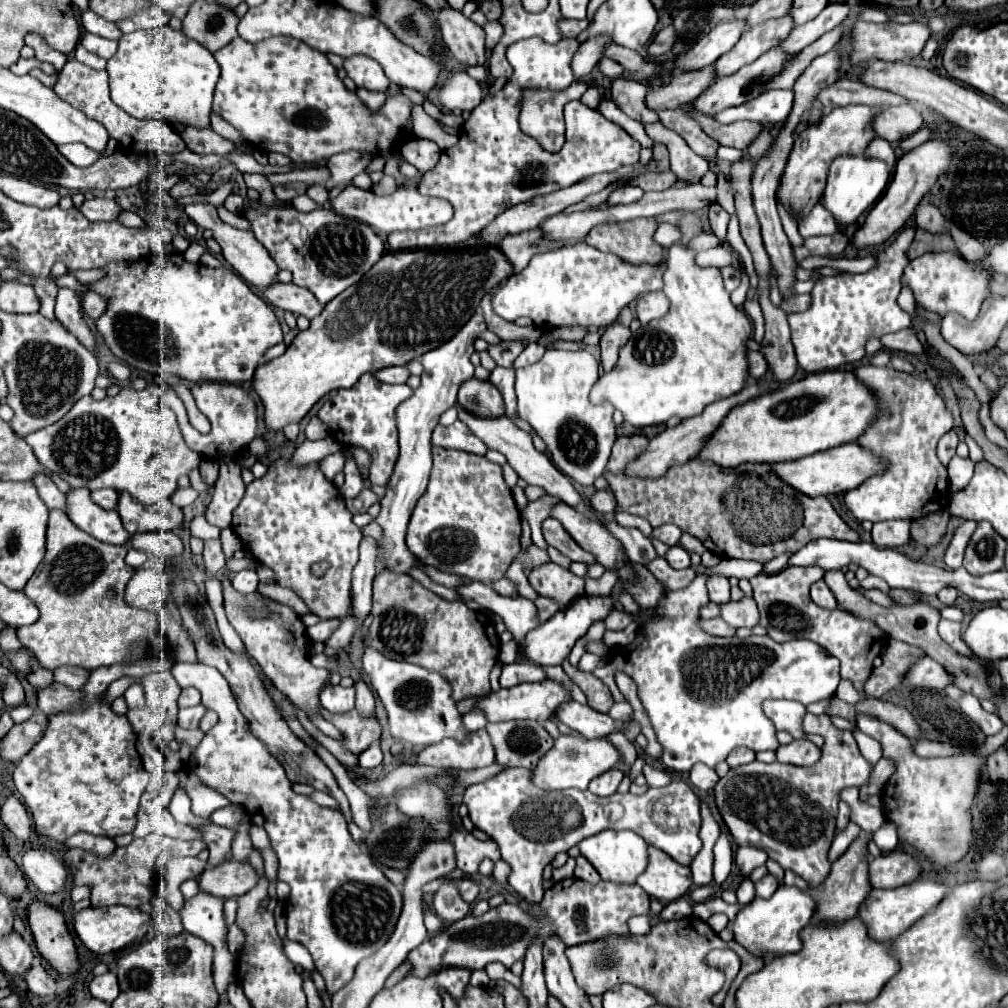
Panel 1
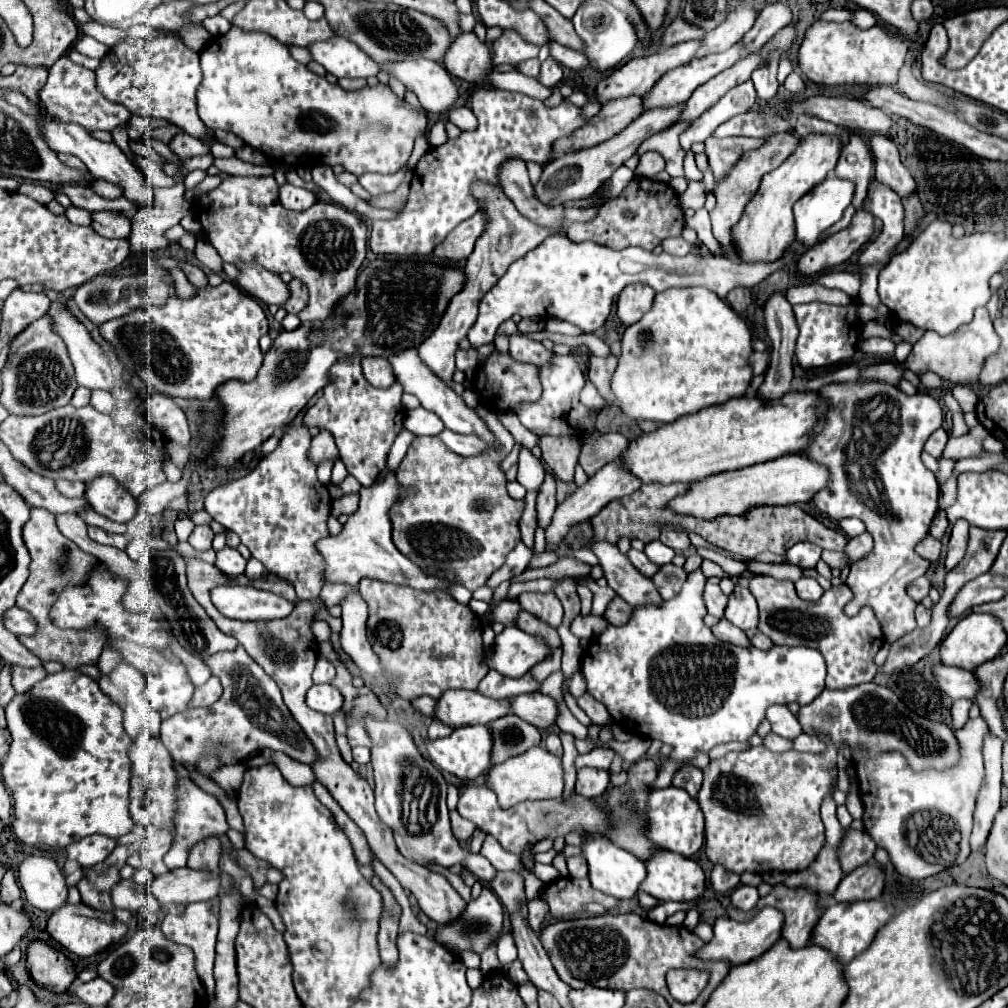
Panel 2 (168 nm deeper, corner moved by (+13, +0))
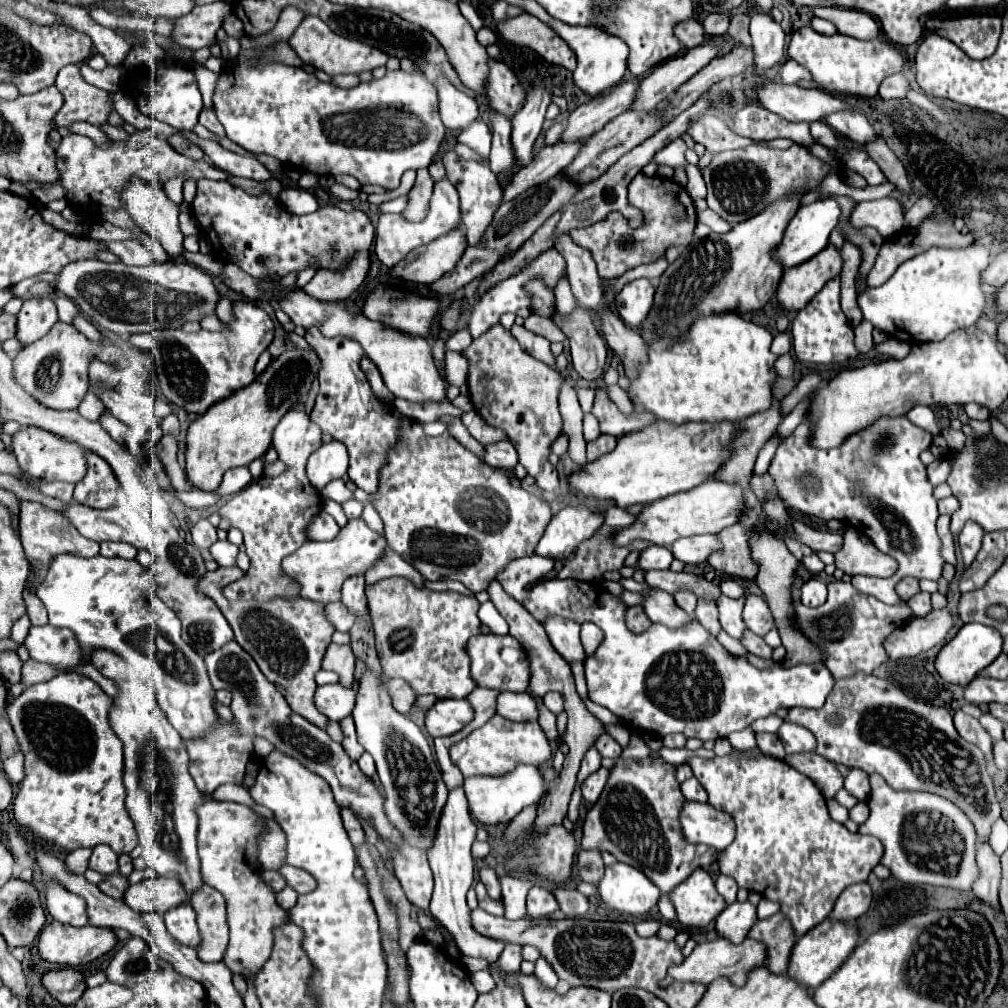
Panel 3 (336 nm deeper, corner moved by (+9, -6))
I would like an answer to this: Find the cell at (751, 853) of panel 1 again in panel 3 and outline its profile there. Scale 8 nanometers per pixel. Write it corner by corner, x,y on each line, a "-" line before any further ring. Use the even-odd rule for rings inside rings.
719,875
717,881
715,881
715,885
717,885
717,891
725,897
727,903
733,903
733,901
735,901
737,889
739,889
737,883
735,883
735,879
731,879
731,877
727,877
727,875

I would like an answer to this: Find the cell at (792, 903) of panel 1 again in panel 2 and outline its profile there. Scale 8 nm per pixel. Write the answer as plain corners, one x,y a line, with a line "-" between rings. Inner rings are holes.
763,907
755,913
749,921
735,921
731,917
717,917
713,925
713,939
699,951
697,957
701,959
727,959
731,965
743,965
757,957
761,957
765,951
769,951
781,937
781,929
785,923
785,915
775,907

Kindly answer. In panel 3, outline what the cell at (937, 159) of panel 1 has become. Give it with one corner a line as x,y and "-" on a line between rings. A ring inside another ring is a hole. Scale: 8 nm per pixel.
829,245
817,257
783,271
777,287
777,303
783,311
801,311
823,285
841,273
841,255

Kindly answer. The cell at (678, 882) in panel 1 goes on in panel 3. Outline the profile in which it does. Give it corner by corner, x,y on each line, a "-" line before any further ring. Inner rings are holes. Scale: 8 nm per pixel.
697,869
671,893
677,919
689,927
707,927
723,909
725,899
717,893
707,871

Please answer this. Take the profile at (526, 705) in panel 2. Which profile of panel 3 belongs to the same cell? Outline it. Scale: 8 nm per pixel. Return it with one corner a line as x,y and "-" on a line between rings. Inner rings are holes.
501,691
497,695
497,713
509,721
535,721
537,705
527,693

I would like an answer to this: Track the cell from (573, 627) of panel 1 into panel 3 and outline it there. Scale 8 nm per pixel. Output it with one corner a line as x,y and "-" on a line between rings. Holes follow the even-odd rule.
479,635
471,637
465,647
469,659
471,659
471,677
477,683
477,687
497,689
497,691
525,691
529,685
529,659
525,657
525,651
521,649
521,643
511,637
499,637
499,635

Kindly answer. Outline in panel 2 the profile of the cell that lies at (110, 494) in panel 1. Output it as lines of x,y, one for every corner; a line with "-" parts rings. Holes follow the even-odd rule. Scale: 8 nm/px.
57,481
57,489
65,497
85,497
85,483
69,483
69,481

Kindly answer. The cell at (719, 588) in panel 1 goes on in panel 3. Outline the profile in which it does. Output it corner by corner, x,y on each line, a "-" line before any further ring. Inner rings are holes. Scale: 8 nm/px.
723,595
721,601
717,603
721,627
723,627
733,639
741,639
741,637
743,637
743,631
747,629
747,627
745,627
745,621
743,621
743,617
741,617
743,605
745,605
745,597
741,597
741,599
729,599
729,597
725,597
725,595

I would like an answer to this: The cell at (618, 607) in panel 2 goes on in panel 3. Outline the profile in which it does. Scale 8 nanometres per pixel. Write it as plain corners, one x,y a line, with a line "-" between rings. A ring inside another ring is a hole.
641,605
639,607
629,607
627,613
625,613
625,619
627,619
627,627
633,633
643,633
643,631
647,631
653,625
651,619
645,615
645,611
643,611

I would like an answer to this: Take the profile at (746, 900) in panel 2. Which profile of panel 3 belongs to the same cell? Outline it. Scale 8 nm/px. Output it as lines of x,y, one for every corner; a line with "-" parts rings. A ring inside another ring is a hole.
749,901
745,903
731,903
725,907
725,911
717,917
715,921
715,931
719,937
725,937
731,943
741,943
749,929
755,925
757,921
757,909
753,909
753,905
749,905

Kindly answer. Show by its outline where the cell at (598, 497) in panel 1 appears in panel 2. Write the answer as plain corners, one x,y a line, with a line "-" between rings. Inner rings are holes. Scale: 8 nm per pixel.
617,459
617,461
613,461
613,463
607,463
607,465
605,465
603,469
599,469
593,477
589,477
589,481
587,481
583,487
579,487
569,499
565,499
563,503
557,505
557,511
555,511
555,515
553,515
553,523
549,525
549,531
545,531
547,545
559,543
559,541
567,535
567,531
569,531
573,525
591,519
591,517
597,515
597,511
601,511
601,507
605,507
609,501
613,501
613,499
617,499
617,497
631,495
631,493
637,491
641,485
643,485
643,481
637,479
637,477
621,463
621,459

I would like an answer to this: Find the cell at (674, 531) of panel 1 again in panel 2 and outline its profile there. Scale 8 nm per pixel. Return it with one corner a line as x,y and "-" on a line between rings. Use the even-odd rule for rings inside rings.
663,531
661,533
661,543
675,549
675,551
685,551
689,547
689,537
681,531

